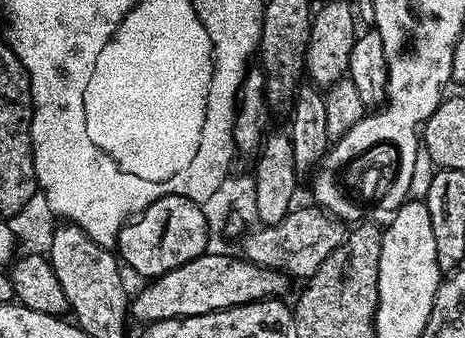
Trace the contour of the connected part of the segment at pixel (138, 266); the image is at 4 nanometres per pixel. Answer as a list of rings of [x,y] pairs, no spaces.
[[[166,196],[153,202],[144,212],[134,217],[133,222],[123,225],[117,241],[117,256],[124,265],[127,264],[139,276],[154,278],[164,276],[169,270],[177,270],[177,266],[185,266],[185,262],[193,262],[193,258],[204,255],[207,248],[207,216],[196,201],[184,196]]]

